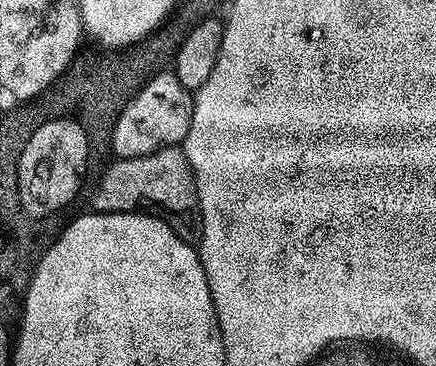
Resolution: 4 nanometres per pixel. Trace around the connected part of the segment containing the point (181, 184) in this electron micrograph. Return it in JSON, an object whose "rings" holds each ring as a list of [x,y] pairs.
{"rings":[[[182,147],[159,148],[154,157],[115,165],[100,189],[100,208],[129,208],[143,205],[147,215],[165,221],[184,242],[198,245],[203,233],[203,215],[193,170]]]}

